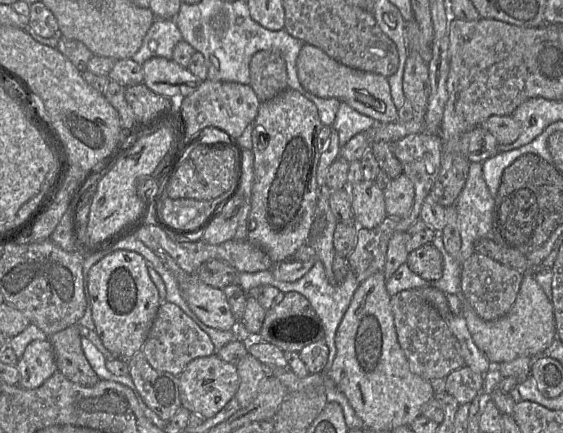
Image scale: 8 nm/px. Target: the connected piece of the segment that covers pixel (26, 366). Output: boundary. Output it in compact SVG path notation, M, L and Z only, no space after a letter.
M49 339L30 342L17 362L18 385L35 389L57 371L54 352Z

